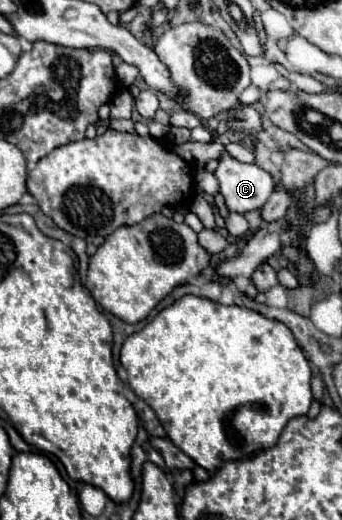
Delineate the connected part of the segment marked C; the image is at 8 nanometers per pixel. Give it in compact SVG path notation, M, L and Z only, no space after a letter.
M230 153L220 157L214 175L220 183L220 193L224 195L228 211L256 211L274 191L274 181L268 171L258 165L240 163Z

